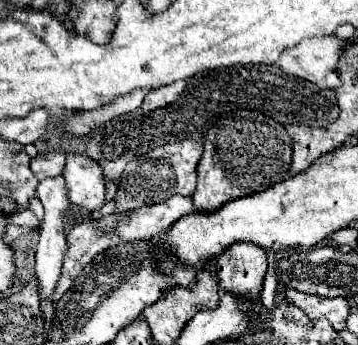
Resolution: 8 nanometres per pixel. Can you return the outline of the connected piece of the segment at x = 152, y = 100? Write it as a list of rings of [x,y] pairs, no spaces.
[[[179,80],[179,82],[173,82],[173,84],[169,84],[169,86],[151,90],[151,92],[145,96],[145,100],[143,100],[143,104],[141,104],[141,110],[143,110],[143,112],[149,112],[149,110],[155,110],[155,108],[161,108],[161,106],[173,102],[183,90],[185,90],[185,82],[181,82],[181,80]]]

